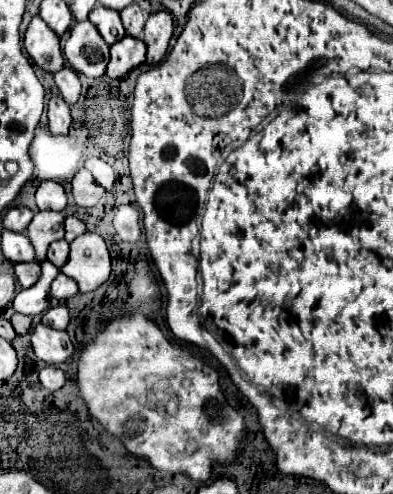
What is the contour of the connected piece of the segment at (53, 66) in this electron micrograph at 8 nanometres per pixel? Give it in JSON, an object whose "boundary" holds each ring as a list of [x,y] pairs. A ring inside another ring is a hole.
{"boundary":[[[33,16],[25,32],[25,50],[35,60],[37,66],[49,72],[57,72],[63,68],[63,56],[57,34],[41,20],[41,16]]]}

